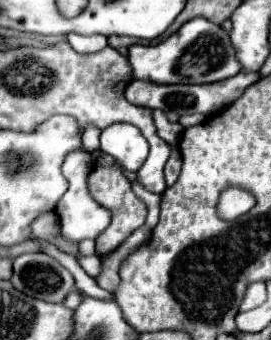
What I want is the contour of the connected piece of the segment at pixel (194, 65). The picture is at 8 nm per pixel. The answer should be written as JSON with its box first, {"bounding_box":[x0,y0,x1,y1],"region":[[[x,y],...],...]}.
{"bounding_box":[127,19,239,83],"region":[[[191,19],[177,33],[153,45],[131,45],[127,49],[127,61],[133,69],[135,81],[151,83],[217,83],[239,73],[229,33],[207,19]]]}

